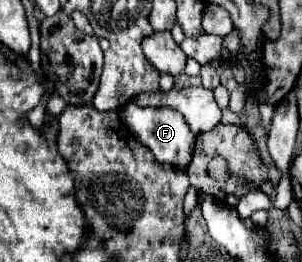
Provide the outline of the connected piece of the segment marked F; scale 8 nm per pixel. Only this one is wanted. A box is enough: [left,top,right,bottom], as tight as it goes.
[118,102,196,170]

